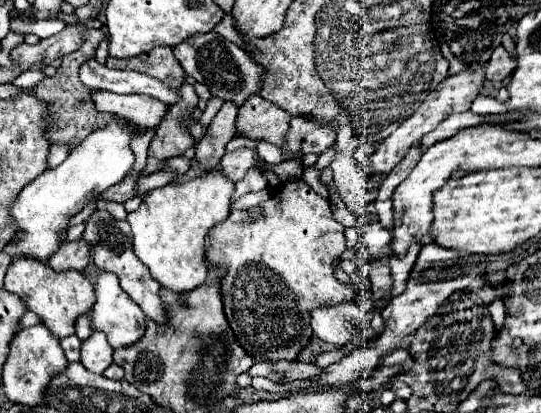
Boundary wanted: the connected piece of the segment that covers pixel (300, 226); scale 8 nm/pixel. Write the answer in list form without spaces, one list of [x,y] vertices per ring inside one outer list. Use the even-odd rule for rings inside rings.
[[[303,180],[283,183],[275,196],[261,204],[265,216],[251,222],[245,210],[231,210],[225,222],[217,224],[207,236],[209,264],[223,264],[227,268],[221,280],[225,316],[235,332],[241,348],[255,362],[293,362],[311,340],[311,310],[359,298],[355,284],[341,284],[333,274],[333,260],[345,252],[343,226],[333,220],[329,200],[315,194]]]

